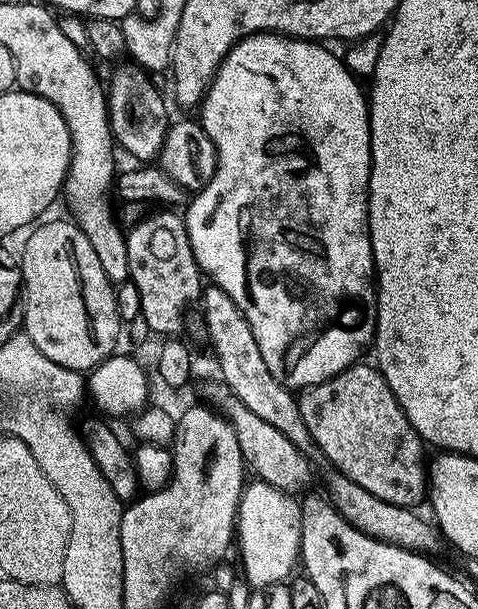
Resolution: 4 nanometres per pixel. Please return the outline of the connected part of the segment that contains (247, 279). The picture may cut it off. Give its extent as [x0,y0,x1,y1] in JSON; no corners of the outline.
[185,32,377,390]

